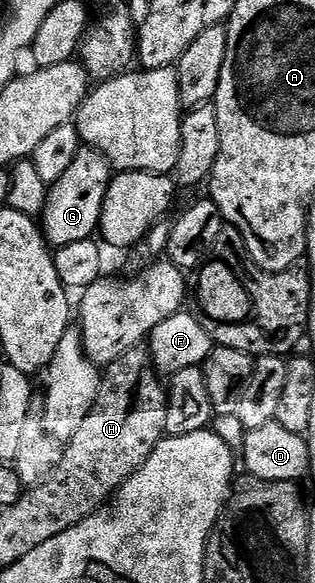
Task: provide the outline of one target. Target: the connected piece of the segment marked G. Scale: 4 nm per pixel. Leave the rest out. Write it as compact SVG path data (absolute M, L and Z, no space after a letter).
M82 145L75 160L71 160L67 167L67 172L63 172L63 176L49 188L49 199L43 215L43 233L50 247L75 244L75 240L87 240L98 233L103 200L114 173L108 158L91 146Z

